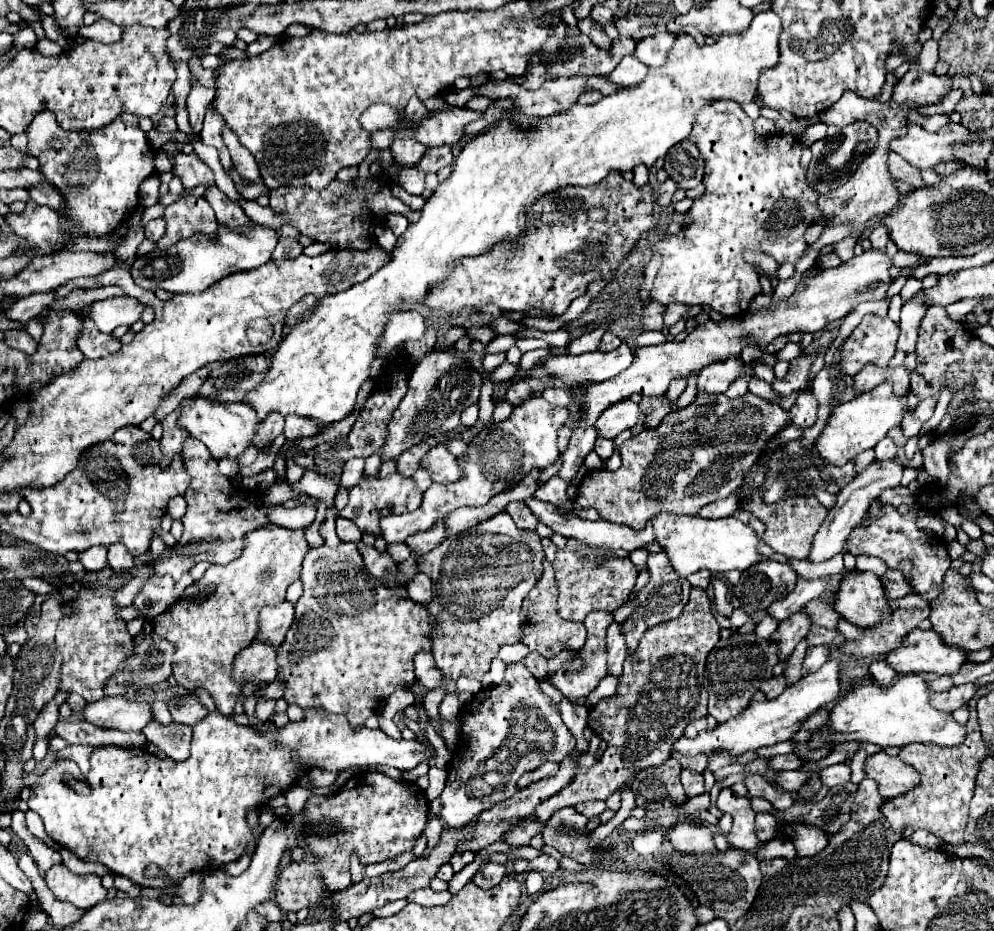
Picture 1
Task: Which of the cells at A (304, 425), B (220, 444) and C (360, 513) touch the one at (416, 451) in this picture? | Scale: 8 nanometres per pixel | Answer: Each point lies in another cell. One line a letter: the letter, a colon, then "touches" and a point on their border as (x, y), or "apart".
A: apart
B: apart
C: touches (403, 474)

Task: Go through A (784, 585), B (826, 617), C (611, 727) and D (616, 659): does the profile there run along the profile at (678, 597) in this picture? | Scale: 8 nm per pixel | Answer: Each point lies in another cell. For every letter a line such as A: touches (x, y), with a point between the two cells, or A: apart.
A: apart
B: apart
C: touches (662, 621)
D: touches (624, 639)

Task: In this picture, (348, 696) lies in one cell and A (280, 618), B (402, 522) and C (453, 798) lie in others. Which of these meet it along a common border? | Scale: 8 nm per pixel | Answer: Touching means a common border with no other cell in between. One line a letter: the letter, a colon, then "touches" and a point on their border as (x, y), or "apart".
A: touches (290, 625)
B: apart
C: apart

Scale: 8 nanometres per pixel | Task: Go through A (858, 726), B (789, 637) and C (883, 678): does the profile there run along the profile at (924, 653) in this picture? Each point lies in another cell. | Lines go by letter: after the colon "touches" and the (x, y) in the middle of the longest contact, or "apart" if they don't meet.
A: touches (909, 672)
B: apart
C: touches (891, 667)

